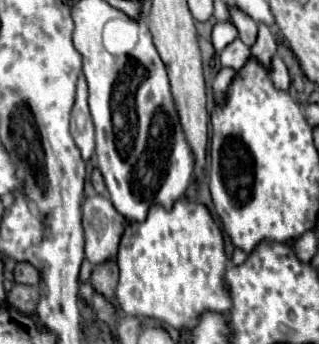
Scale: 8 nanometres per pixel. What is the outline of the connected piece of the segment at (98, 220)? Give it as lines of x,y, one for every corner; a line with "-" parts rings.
105,195
87,197
81,209
85,231
85,257
93,265
113,261
121,239
121,229
125,227
125,217
121,217
113,209
113,203

